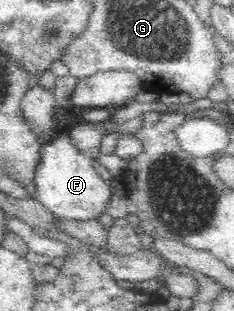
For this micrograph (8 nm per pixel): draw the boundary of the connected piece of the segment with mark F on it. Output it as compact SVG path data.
M68 132L43 144L43 159L36 171L38 202L63 220L91 221L108 213L115 192L92 166L92 159L82 156L69 140Z

